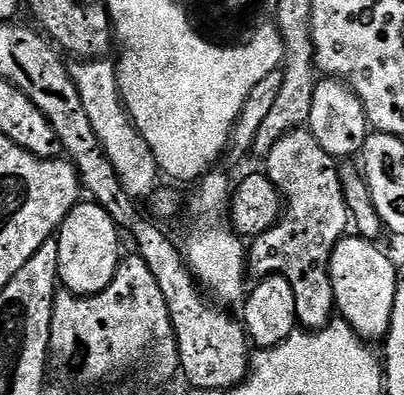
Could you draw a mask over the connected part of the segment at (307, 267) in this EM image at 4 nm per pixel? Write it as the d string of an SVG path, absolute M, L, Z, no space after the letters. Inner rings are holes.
M301 127L282 135L278 143L274 143L272 150L263 158L262 171L276 185L280 192L282 216L274 227L270 227L262 235L251 238L246 249L248 259L248 273L253 278L284 277L290 287L294 287L294 303L296 304L296 320L305 330L315 331L324 328L333 320L336 300L334 287L330 279L330 259L336 244L349 232L350 218L348 204L344 201L344 183L341 170L336 170L337 158L322 151L322 143L314 139L312 130Z

